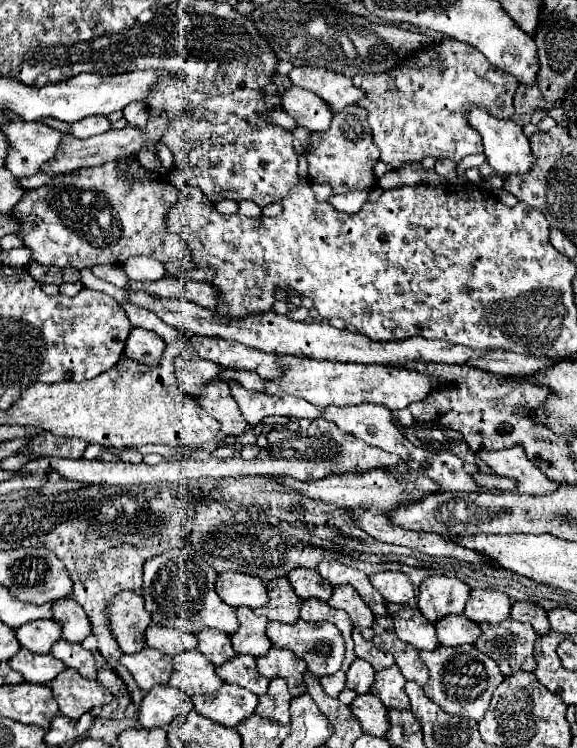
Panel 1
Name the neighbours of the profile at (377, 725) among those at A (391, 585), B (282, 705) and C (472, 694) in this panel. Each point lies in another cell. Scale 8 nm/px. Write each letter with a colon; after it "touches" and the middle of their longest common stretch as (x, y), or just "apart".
A: apart
B: apart
C: apart

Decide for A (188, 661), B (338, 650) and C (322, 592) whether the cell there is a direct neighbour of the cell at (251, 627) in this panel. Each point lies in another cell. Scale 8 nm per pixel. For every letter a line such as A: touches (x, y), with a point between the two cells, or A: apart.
A: apart
B: touches (266, 634)
C: apart

